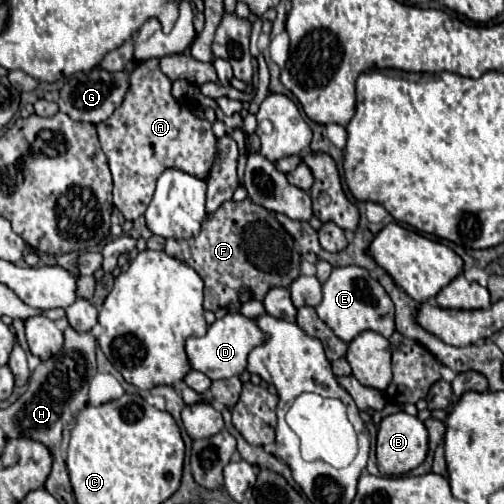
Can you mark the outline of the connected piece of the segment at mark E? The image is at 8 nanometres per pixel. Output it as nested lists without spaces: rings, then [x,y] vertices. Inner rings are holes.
[[[335,267],[329,275],[329,279],[323,283],[323,301],[317,305],[317,315],[323,319],[333,333],[343,339],[351,341],[361,331],[377,331],[383,337],[391,337],[395,331],[395,309],[393,301],[385,293],[385,289],[379,285],[379,281],[369,277],[369,271],[363,267]]]

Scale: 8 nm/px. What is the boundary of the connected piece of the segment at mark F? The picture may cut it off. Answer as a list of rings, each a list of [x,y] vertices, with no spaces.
[[[249,197],[241,203],[225,201],[209,219],[203,221],[201,233],[191,239],[167,239],[165,253],[177,257],[191,265],[201,279],[205,281],[205,309],[217,311],[219,307],[239,309],[239,289],[247,285],[253,293],[253,299],[263,301],[265,293],[271,287],[289,287],[299,277],[299,251],[293,237],[279,225],[275,215],[261,205],[255,205]]]

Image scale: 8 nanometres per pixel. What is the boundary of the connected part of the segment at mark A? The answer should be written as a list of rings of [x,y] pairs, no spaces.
[[[159,59],[137,63],[129,83],[121,107],[97,125],[97,133],[113,175],[113,203],[125,219],[133,221],[145,213],[155,191],[155,181],[167,167],[207,177],[217,153],[217,137],[209,121],[193,115],[193,105],[177,103],[171,97],[171,79],[161,73]]]

